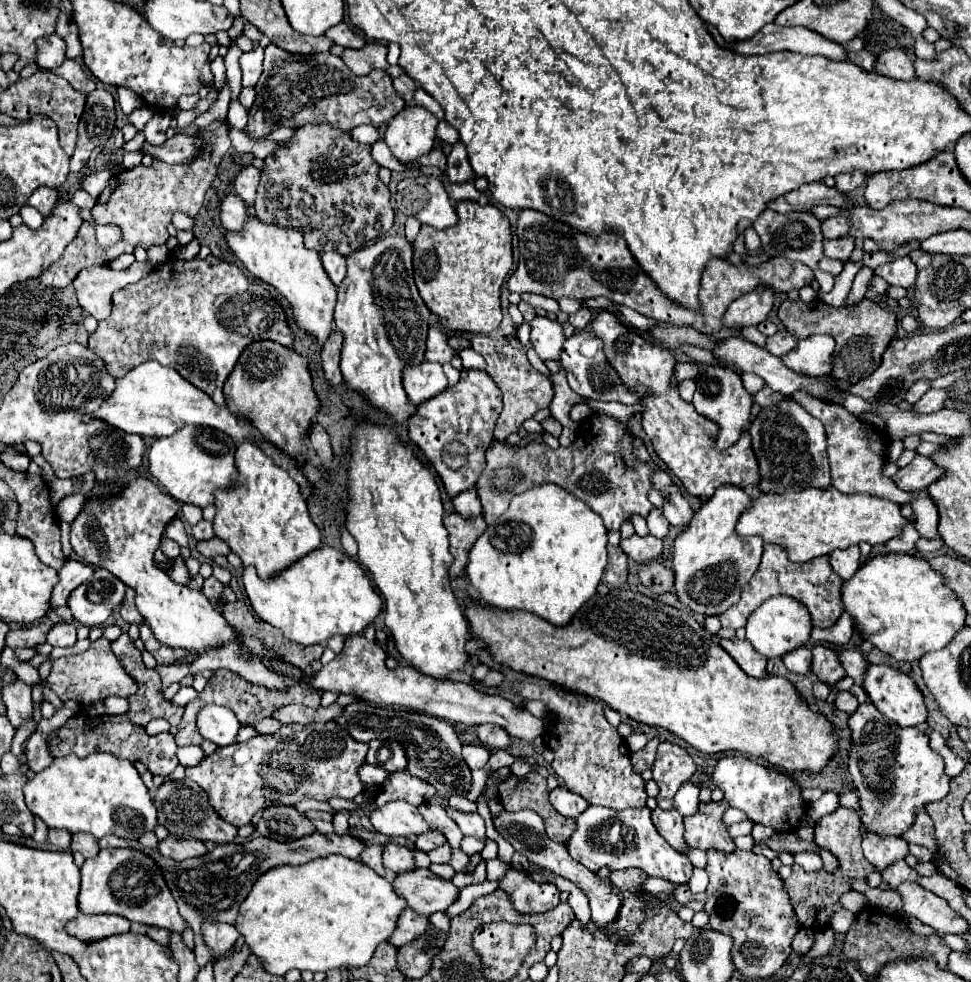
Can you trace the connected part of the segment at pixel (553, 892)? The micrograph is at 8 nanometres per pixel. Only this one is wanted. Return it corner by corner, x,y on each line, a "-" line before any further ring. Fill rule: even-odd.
514,868
500,880
500,888
506,890
514,910
520,914
542,914
560,904
560,890
554,884
536,884
526,872

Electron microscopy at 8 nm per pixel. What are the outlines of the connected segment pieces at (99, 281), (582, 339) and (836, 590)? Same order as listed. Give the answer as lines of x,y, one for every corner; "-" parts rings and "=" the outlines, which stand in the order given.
134,262
130,268
116,272
108,266
82,270
72,282
80,306
96,320
106,320
112,308
112,294
128,284
138,282
152,270
150,262
=
582,330
582,332
576,332
572,334
564,346
562,346
562,354
560,354
560,362
568,374
568,384
570,388
586,398
586,400
602,400
602,402
608,402
608,400
614,400
614,402
620,402
620,404
626,404
626,406
634,406
634,404
640,404
642,396
646,394
646,388
644,386
634,386
634,388
628,388
618,372
610,366
610,362
606,360
604,356
604,344
600,342
600,338
596,338
594,334
590,334
588,330
=
764,546
764,554
760,560
760,566
756,570
756,574
750,578
750,582
742,588
742,598
736,606
732,606
730,610
726,610
724,614
720,614
720,622
726,628
744,628
748,614
752,614
752,610
756,610
764,600
784,594
790,596
798,602
806,604
806,610
812,616
813,627
830,628
840,614
844,612
844,606
840,602
840,578
838,574
832,572
828,556
820,556
812,562
804,562
804,564
794,564
788,562
788,556
784,554
784,550
780,550
778,546

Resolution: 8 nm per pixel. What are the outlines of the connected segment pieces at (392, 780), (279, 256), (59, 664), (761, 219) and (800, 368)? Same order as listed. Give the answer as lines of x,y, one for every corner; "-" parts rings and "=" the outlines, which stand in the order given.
396,772
384,782
376,796
376,804
384,806
390,800
406,800
412,806
420,806
434,798
434,794
436,788
428,786
428,782
420,782
420,778
412,778
408,772
=
246,218
240,232
226,232
226,242
252,276
274,286
290,302
300,328
322,346
328,332
332,332
336,286
328,282
328,274
320,266
320,254
304,246
302,234
292,228
264,224
258,218
=
98,638
96,642
90,644
90,648
86,652
76,654
76,656
58,658
52,664
52,670
50,670
50,688
58,694
58,698
62,702
76,700
78,704
88,706
88,704
94,704
94,702
100,702
100,700
108,698
108,696
128,698
128,696
136,694
138,684
132,680
132,676
124,670
124,666
114,656
114,652
110,648
110,640
=
764,210
754,222
752,222
756,234
762,240
764,252
774,258
788,258
788,260
796,260
802,262
810,268
816,268
818,260
824,256
822,252
822,234
820,234
820,220
816,220
812,214
808,212
788,212
788,214
776,214
772,210
=
816,334
804,338
794,350
784,354
780,360
786,368
814,378
828,378
832,372
832,352
834,340
828,334

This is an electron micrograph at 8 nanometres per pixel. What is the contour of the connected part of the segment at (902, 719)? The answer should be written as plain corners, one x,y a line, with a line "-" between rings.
870,664
864,676
862,684
864,692
868,694
870,702
890,720
894,720
898,726
924,726
926,724
926,706
920,690
916,688
914,680
900,670
886,666
886,664

